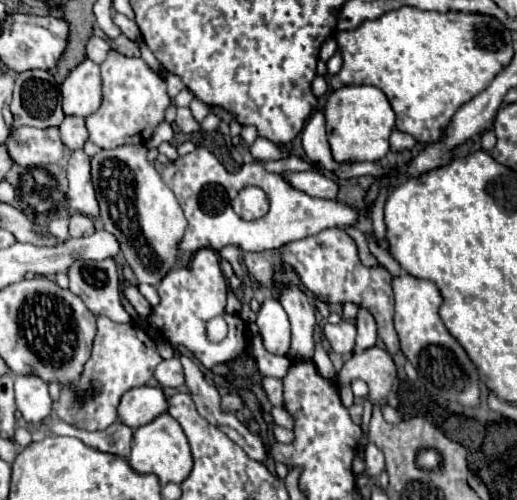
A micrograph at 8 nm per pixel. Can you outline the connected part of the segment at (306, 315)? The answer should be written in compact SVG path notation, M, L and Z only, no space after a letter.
M296 285L282 287L280 303L292 323L292 343L290 343L290 353L286 357L290 361L312 359L312 353L314 353L312 329L316 323L314 307L310 305L306 293Z

